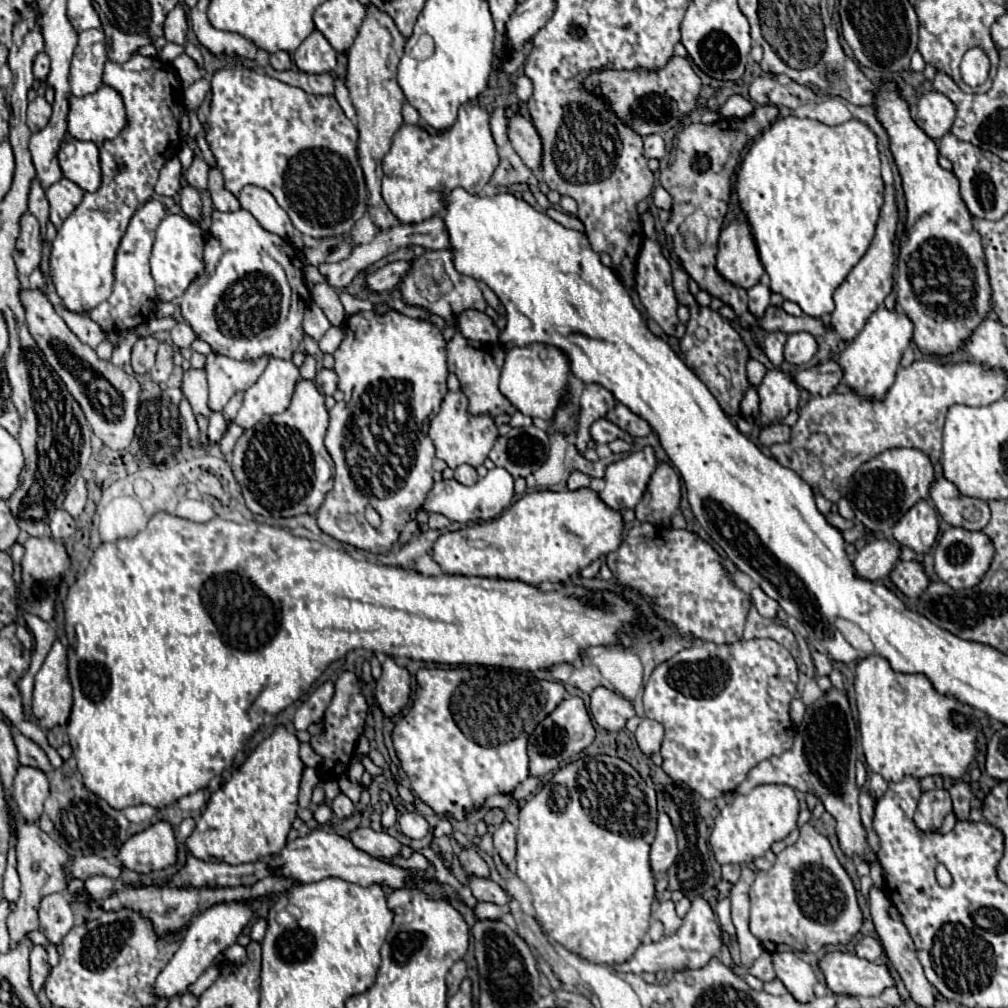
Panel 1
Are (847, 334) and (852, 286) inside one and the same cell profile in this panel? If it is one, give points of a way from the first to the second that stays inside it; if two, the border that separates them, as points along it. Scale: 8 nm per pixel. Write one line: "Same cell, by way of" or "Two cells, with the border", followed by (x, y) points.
Same cell, by way of (844, 310)

